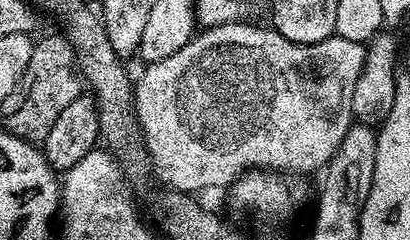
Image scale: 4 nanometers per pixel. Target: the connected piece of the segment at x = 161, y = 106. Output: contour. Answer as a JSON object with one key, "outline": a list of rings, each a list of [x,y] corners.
{"outline":[[[234,21],[204,28],[198,35],[192,37],[189,43],[185,43],[185,47],[181,47],[181,51],[160,61],[150,62],[146,66],[147,70],[140,75],[139,81],[137,77],[134,82],[136,118],[139,121],[140,131],[144,135],[144,143],[151,153],[154,176],[158,180],[163,180],[165,184],[172,185],[170,187],[172,190],[199,195],[202,189],[219,189],[222,185],[223,188],[230,186],[231,182],[244,176],[248,170],[278,171],[283,175],[303,175],[299,173],[311,173],[314,169],[319,171],[331,160],[337,147],[341,147],[341,139],[345,139],[345,135],[353,123],[351,100],[357,79],[361,75],[363,64],[367,58],[364,43],[353,43],[353,39],[341,39],[333,36],[321,43],[298,45],[285,39],[285,35],[281,35],[274,27],[262,29],[261,26],[255,24],[259,23]]]}

